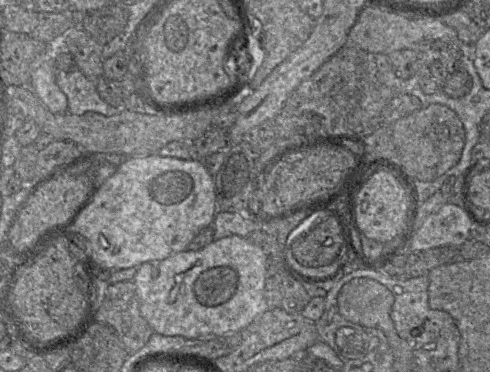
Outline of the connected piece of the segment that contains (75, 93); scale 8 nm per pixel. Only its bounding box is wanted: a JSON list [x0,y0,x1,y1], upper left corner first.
[56,69,125,116]

